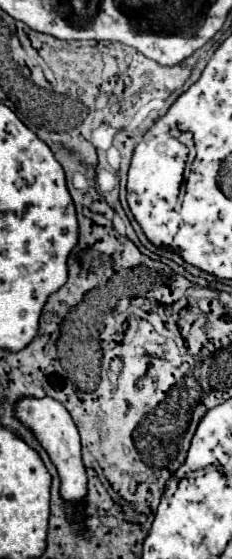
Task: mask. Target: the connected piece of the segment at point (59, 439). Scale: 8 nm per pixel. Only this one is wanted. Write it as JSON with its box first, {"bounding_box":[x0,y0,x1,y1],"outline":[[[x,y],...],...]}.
{"bounding_box":[17,397,87,501],"outline":[[[51,397],[21,399],[17,405],[17,417],[35,433],[39,443],[47,449],[51,461],[57,465],[57,471],[61,477],[61,497],[81,501],[81,497],[87,493],[87,489],[85,489],[87,475],[85,475],[85,467],[81,463],[79,433],[77,433],[77,427],[73,423],[71,415],[67,413],[67,409]]]}

